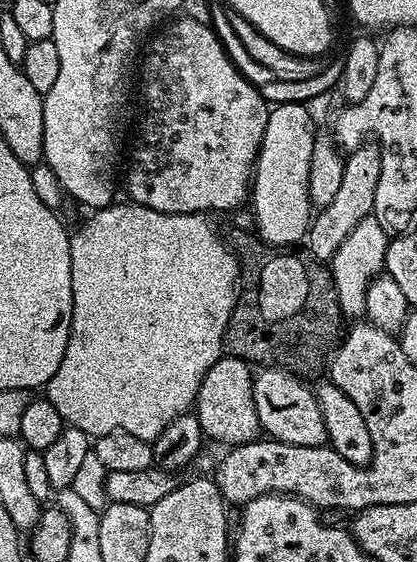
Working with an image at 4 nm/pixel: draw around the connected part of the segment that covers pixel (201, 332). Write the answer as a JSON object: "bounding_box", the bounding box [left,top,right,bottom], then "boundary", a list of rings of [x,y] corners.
{"bounding_box":[45,203,241,442],"boundary":[[[112,203],[104,209],[92,212],[87,226],[71,237],[71,278],[73,279],[73,315],[69,343],[65,347],[65,355],[61,359],[61,367],[57,367],[57,375],[49,379],[45,386],[45,396],[63,417],[70,428],[85,431],[94,439],[112,433],[118,429],[129,431],[129,435],[137,435],[137,439],[153,442],[165,431],[169,423],[178,416],[186,414],[194,406],[195,397],[201,387],[201,379],[205,379],[205,371],[213,367],[215,360],[224,352],[223,336],[235,310],[237,282],[241,277],[241,261],[238,256],[215,234],[215,229],[202,213],[158,213],[144,205]]]}

